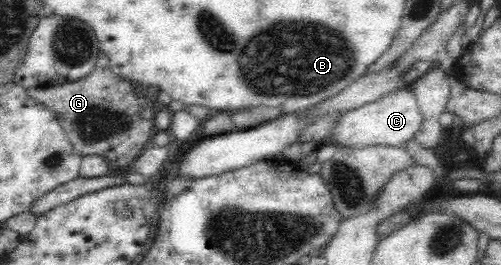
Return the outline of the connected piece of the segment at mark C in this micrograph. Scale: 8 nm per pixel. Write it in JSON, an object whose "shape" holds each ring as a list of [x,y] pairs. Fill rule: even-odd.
{"shape":[[[404,87],[398,91],[391,91],[389,95],[382,96],[373,103],[345,111],[331,130],[331,137],[327,138],[326,142],[338,144],[340,147],[388,145],[405,148],[406,142],[415,137],[422,128],[422,119],[413,88]]]}

